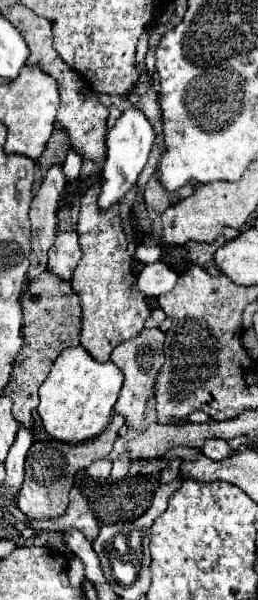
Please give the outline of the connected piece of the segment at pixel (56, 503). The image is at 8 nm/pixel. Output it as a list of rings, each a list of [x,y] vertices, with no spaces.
[[[113,414],[111,424],[93,440],[83,442],[83,444],[67,444],[67,442],[59,442],[59,440],[39,440],[33,442],[33,446],[29,448],[27,454],[27,462],[25,462],[25,482],[23,488],[17,496],[17,506],[19,510],[29,518],[29,520],[51,520],[61,516],[67,510],[69,504],[69,490],[73,486],[73,476],[77,474],[77,470],[85,470],[89,468],[95,460],[105,458],[115,440],[117,440],[117,432],[119,428],[125,424],[125,416],[121,414]]]

